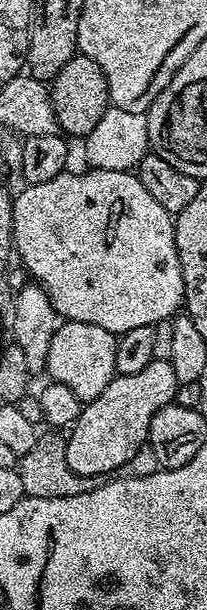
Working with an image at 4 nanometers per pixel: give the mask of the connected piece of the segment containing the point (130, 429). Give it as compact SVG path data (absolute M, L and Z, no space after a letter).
M155 360L148 363L148 367L136 371L136 375L115 375L108 383L108 387L104 387L104 391L96 395L96 399L83 404L80 415L74 421L72 437L66 439L68 467L72 467L76 475L101 478L103 475L113 474L121 470L122 465L128 463L128 459L132 459L132 455L136 455L136 451L140 451L142 445L147 444L152 415L156 415L160 407L173 402L180 384L180 376L178 377L172 366L170 361Z

